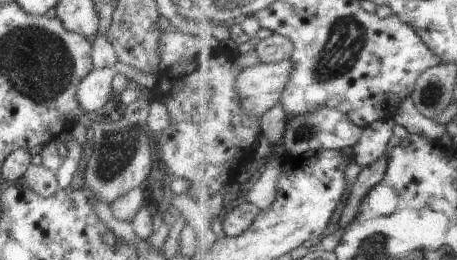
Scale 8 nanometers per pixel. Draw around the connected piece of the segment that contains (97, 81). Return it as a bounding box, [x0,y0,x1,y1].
[75,67,117,113]

